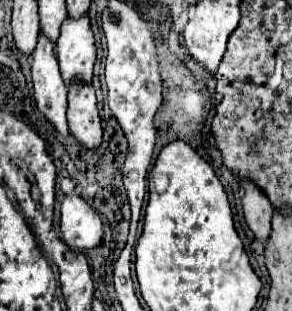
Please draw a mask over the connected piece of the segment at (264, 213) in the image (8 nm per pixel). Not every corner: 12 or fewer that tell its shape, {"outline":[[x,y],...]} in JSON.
{"outline":[[242,184],[248,228],[260,242],[270,238],[274,210],[266,194]]}

